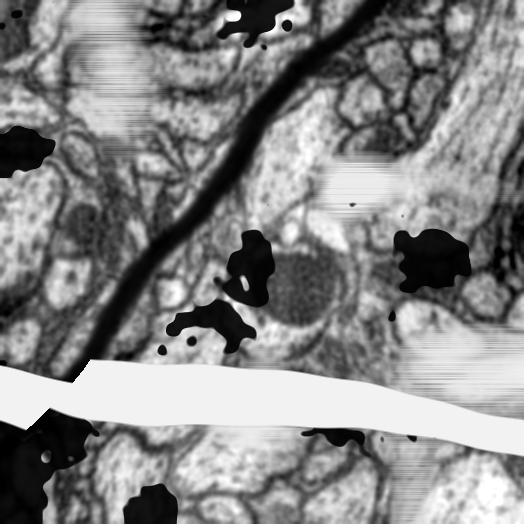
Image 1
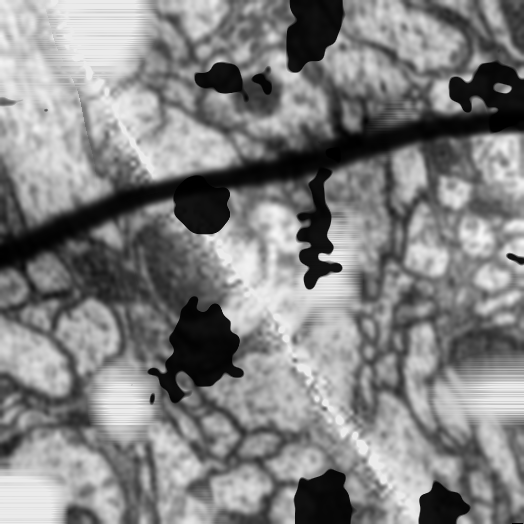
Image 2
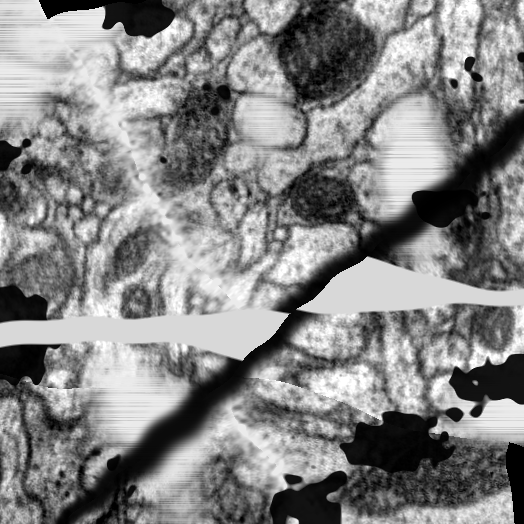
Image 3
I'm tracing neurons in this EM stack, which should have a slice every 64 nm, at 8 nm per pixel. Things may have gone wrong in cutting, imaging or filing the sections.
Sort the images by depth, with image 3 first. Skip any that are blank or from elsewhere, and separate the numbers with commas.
3, 1, 2

